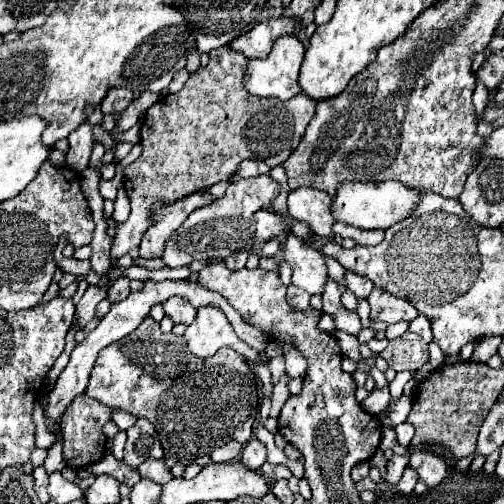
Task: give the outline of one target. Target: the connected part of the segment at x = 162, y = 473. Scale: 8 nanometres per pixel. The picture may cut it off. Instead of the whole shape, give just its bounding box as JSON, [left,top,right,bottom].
[138,458,172,484]

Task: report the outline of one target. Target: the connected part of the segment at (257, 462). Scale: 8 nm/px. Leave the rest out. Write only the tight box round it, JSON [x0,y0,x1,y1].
[240,440,266,470]

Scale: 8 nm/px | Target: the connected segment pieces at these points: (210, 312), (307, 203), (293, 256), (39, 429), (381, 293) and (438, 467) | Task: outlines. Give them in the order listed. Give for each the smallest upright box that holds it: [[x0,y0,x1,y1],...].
[[184,306,258,362],[288,186,334,236],[282,232,328,294],[34,402,56,449],[368,288,418,324],[410,452,446,488]]

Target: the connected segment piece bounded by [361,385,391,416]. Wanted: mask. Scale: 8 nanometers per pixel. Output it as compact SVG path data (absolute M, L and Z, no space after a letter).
M386 385L381 389L370 392L368 397L361 403L361 406L367 412L376 416L386 408L390 399L389 386Z

